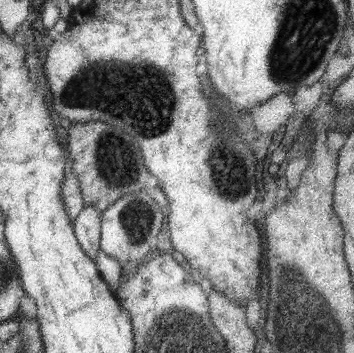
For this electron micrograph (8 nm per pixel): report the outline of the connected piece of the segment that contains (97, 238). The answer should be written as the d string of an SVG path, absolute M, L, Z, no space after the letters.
M87 205L72 223L81 249L91 259L101 251L101 214L95 206Z

